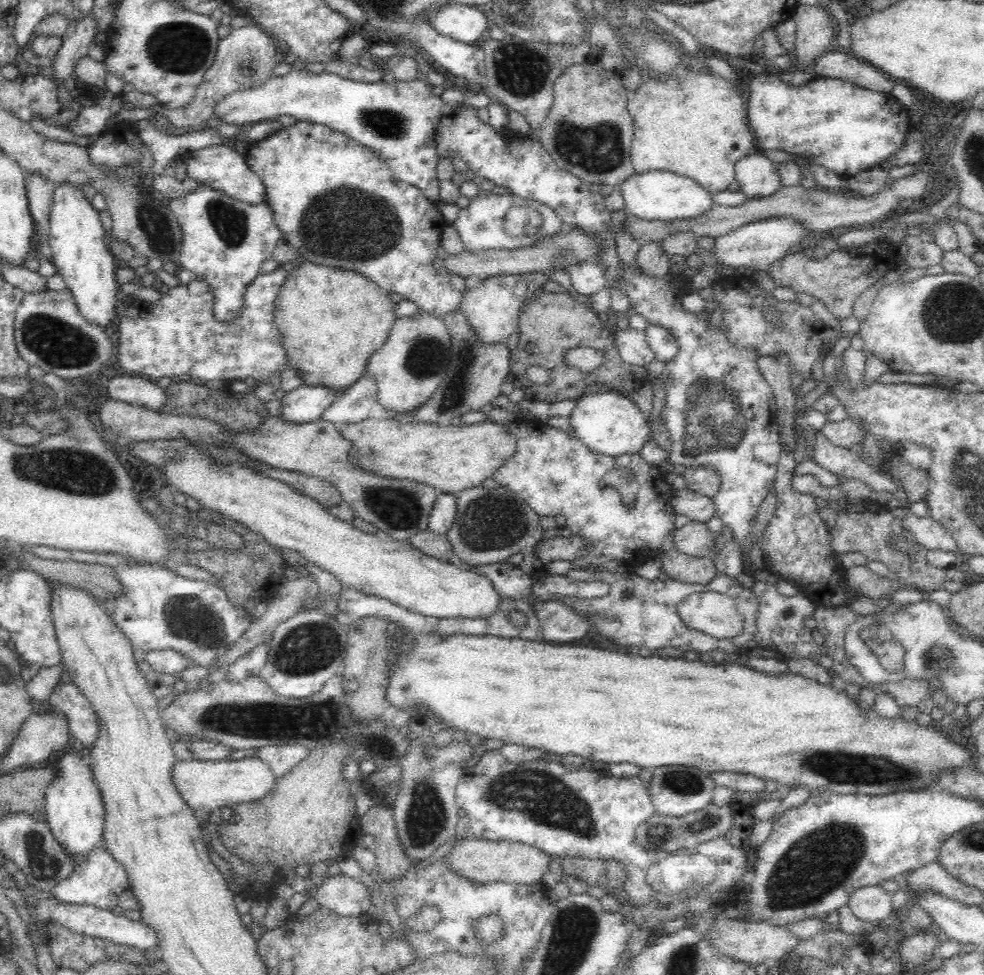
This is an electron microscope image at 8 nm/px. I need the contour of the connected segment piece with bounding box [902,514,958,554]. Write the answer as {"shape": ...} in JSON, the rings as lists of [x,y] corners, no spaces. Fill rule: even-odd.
{"shape":[[[910,514],[902,522],[904,522],[904,528],[912,532],[918,548],[922,546],[928,552],[930,550],[946,550],[946,552],[958,554],[958,546],[956,546],[956,540],[952,538],[952,534],[944,528],[944,524],[932,520],[928,514],[922,518],[916,518],[914,514]]]}

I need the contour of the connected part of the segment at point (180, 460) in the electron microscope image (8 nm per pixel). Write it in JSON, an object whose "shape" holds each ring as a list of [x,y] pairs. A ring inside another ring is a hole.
{"shape":[[[186,448],[174,458],[172,464],[168,464],[162,470],[174,488],[174,492],[186,492],[188,496],[194,496],[200,500],[202,510],[214,510],[218,514],[224,514],[228,520],[232,518],[238,524],[244,524],[246,528],[264,534],[264,540],[278,548],[278,550],[294,550],[300,552],[302,558],[306,558],[310,564],[316,564],[318,568],[332,572],[344,588],[356,588],[370,596],[380,596],[384,600],[390,600],[410,612],[418,612],[422,616],[430,618],[474,618],[484,620],[498,612],[500,606],[500,594],[494,590],[490,580],[486,576],[460,570],[458,566],[450,562],[440,562],[434,558],[424,556],[422,552],[414,550],[408,542],[382,542],[376,536],[370,536],[366,532],[360,532],[350,522],[342,522],[338,518],[332,518],[328,510],[314,498],[302,496],[298,492],[292,492],[286,484],[278,484],[276,480],[270,480],[262,474],[256,474],[252,470],[240,468],[236,464],[220,466],[216,460],[202,456],[194,448]]]}

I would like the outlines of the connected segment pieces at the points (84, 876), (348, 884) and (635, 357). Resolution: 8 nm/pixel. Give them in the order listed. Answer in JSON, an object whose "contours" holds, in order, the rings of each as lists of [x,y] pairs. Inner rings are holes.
{"contours":[[[[100,844],[94,852],[90,852],[90,856],[84,862],[74,866],[74,872],[66,880],[62,880],[50,896],[54,896],[56,900],[62,900],[66,904],[80,904],[80,906],[94,906],[100,910],[114,910],[120,904],[120,898],[126,890],[130,890],[128,872],[108,852],[108,848]]],[[[342,872],[336,876],[326,876],[322,886],[318,886],[318,896],[322,908],[342,916],[342,918],[358,918],[362,914],[368,914],[372,902],[370,902],[370,890],[366,884],[344,876]]],[[[628,328],[624,332],[616,330],[614,342],[616,348],[620,350],[622,360],[630,366],[646,366],[656,360],[656,354],[648,344],[646,330],[636,330],[636,328]]]]}

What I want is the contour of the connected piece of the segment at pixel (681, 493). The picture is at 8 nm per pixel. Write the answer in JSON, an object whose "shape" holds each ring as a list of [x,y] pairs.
{"shape":[[[676,490],[674,500],[672,500],[674,512],[688,516],[692,522],[702,522],[706,524],[710,518],[716,516],[716,502],[714,498],[696,494],[692,490]]]}

